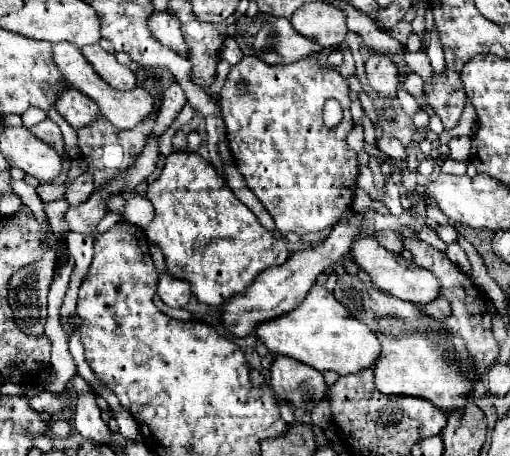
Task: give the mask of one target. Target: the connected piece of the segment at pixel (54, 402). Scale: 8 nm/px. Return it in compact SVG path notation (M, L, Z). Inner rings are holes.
M40 392L34 398L30 398L28 402L32 404L32 408L36 412L48 412L48 414L60 414L64 404L68 402L70 392L62 392L62 394L52 394L52 392Z

